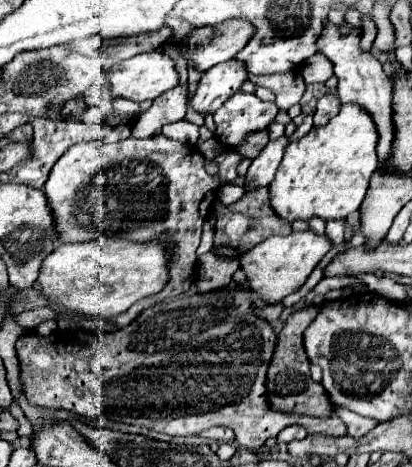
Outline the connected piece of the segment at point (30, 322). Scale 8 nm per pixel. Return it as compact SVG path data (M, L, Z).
M40 307L40 309L34 309L34 311L24 311L24 313L16 315L16 319L18 319L18 323L24 325L26 329L34 329L40 321L50 319L50 317L54 317L54 315L56 315L56 313L54 313L52 309L48 309L48 307Z

